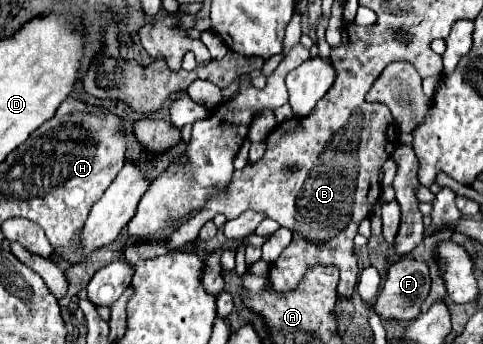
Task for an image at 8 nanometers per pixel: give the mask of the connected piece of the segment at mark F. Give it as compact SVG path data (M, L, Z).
M405 256L395 264L391 264L391 268L387 270L387 278L379 288L373 310L385 320L413 320L421 314L421 304L429 296L429 290L431 290L431 276L427 264Z

